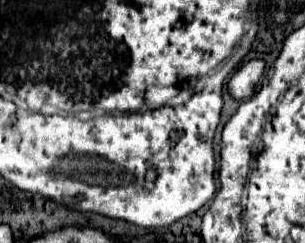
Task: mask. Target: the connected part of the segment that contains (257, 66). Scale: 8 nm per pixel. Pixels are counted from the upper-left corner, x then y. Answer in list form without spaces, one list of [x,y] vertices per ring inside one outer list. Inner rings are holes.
[[[253,59],[253,61],[241,65],[241,69],[229,81],[231,97],[237,99],[237,101],[249,99],[255,93],[263,71],[265,71],[265,61],[263,59]]]

